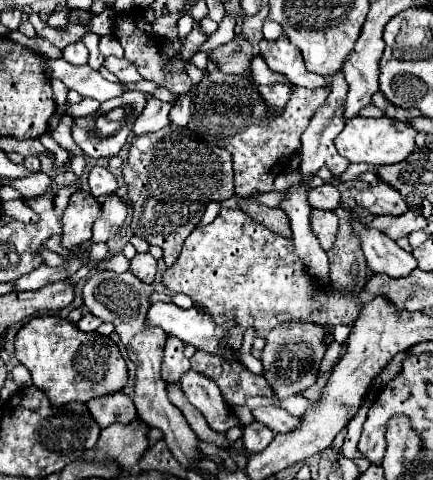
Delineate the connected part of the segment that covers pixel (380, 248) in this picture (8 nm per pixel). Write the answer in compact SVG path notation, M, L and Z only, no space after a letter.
M349 209L349 215L351 215L353 231L361 241L361 249L365 253L367 265L373 273L385 273L389 277L407 277L417 267L417 259L409 251L401 249L393 239L385 237L385 233L377 229L369 229L361 221L359 213Z

